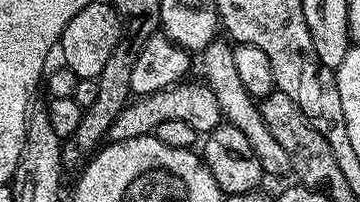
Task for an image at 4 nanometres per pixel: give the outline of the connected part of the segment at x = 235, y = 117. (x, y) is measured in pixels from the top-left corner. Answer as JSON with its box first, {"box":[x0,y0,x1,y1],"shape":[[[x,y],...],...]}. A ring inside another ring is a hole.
{"box":[202,38,290,176],"shape":[[[220,38],[214,39],[203,51],[202,70],[204,72],[203,79],[216,94],[217,103],[220,104],[223,119],[231,126],[234,126],[248,136],[249,143],[253,146],[257,158],[261,162],[261,168],[265,175],[280,176],[284,173],[288,174],[290,169],[290,161],[288,154],[276,140],[272,139],[272,134],[268,132],[267,125],[264,124],[262,111],[255,99],[247,92],[243,85],[240,84],[240,76],[237,75],[236,64],[234,58],[233,47],[222,41]]]}

